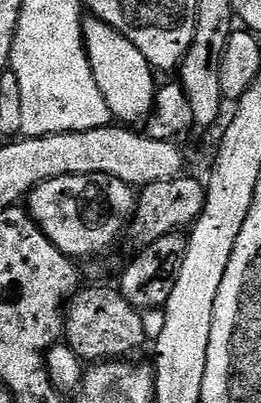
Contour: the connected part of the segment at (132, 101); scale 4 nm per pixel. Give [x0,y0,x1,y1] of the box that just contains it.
[82,16,156,124]

